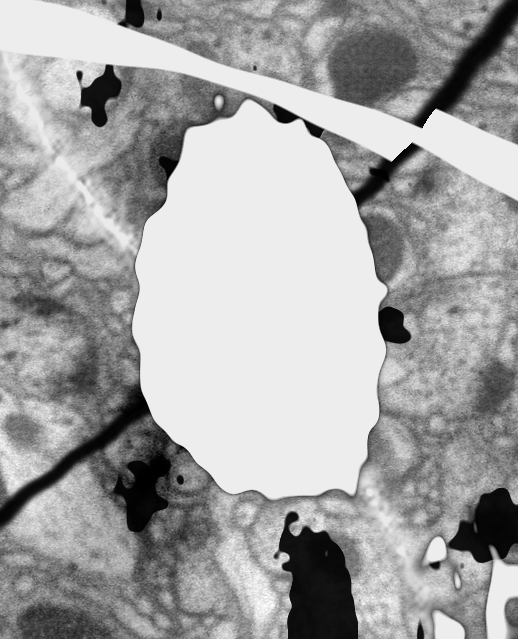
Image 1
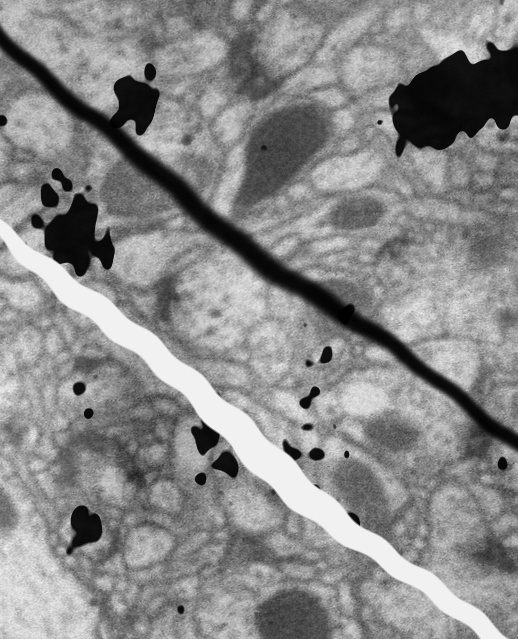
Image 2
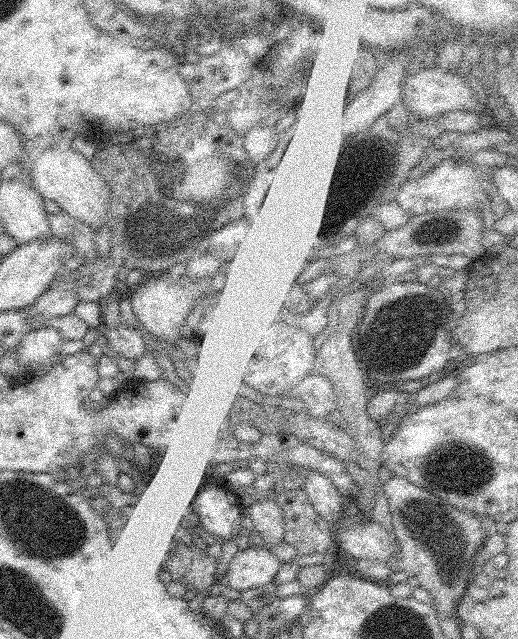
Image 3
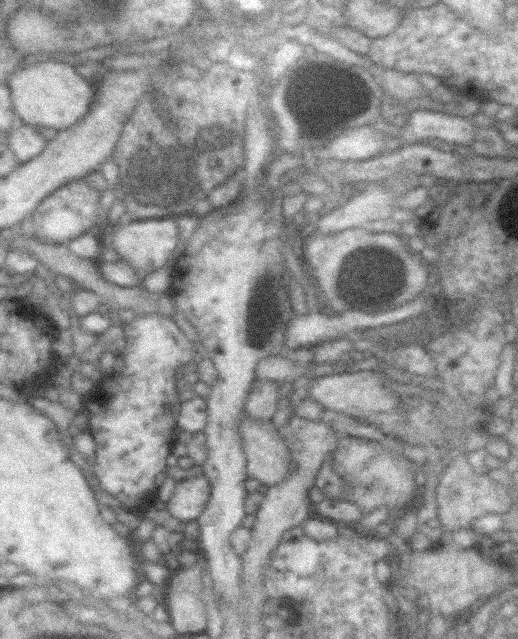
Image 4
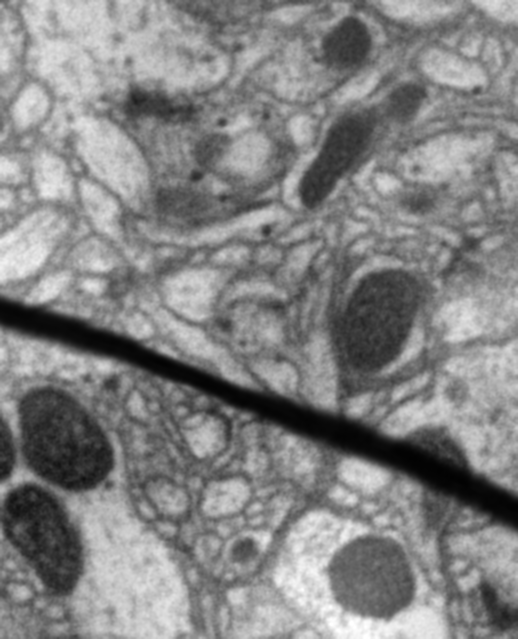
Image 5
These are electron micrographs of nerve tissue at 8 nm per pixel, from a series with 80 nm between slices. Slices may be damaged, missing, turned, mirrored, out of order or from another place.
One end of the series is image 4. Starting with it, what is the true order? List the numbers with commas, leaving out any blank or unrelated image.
4, 1, 2, 3, 5

